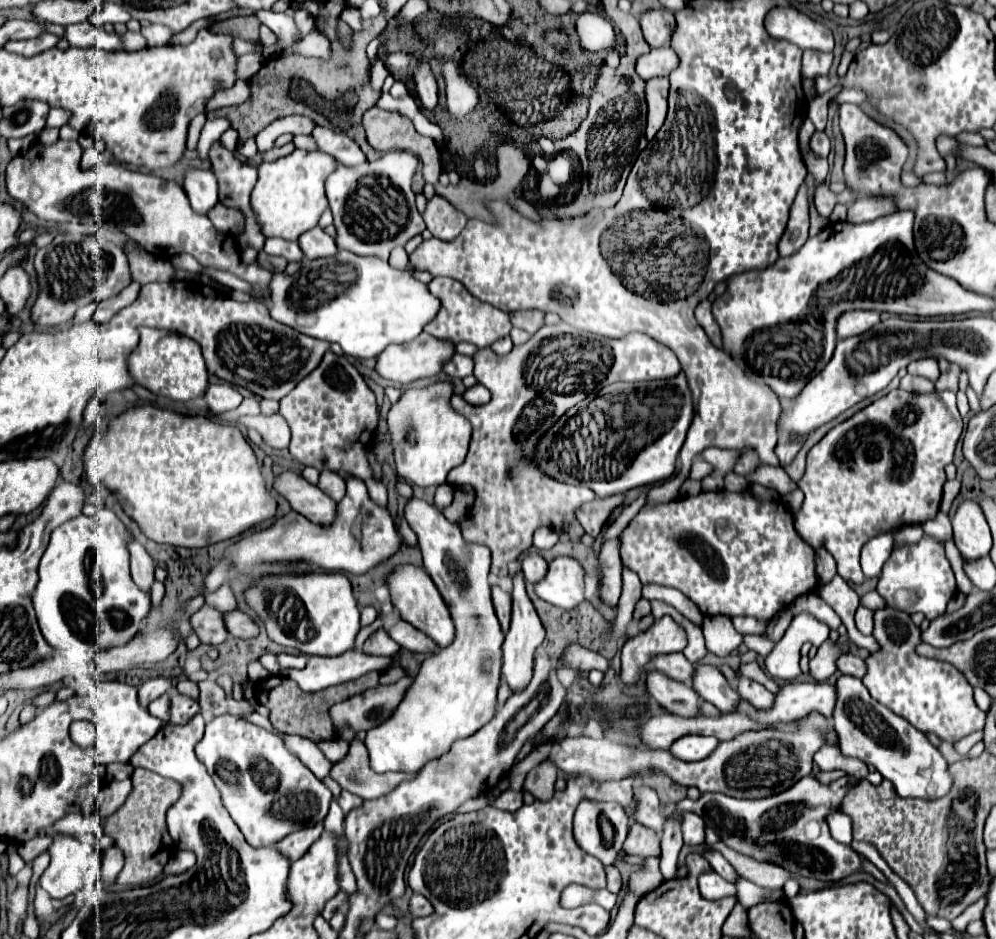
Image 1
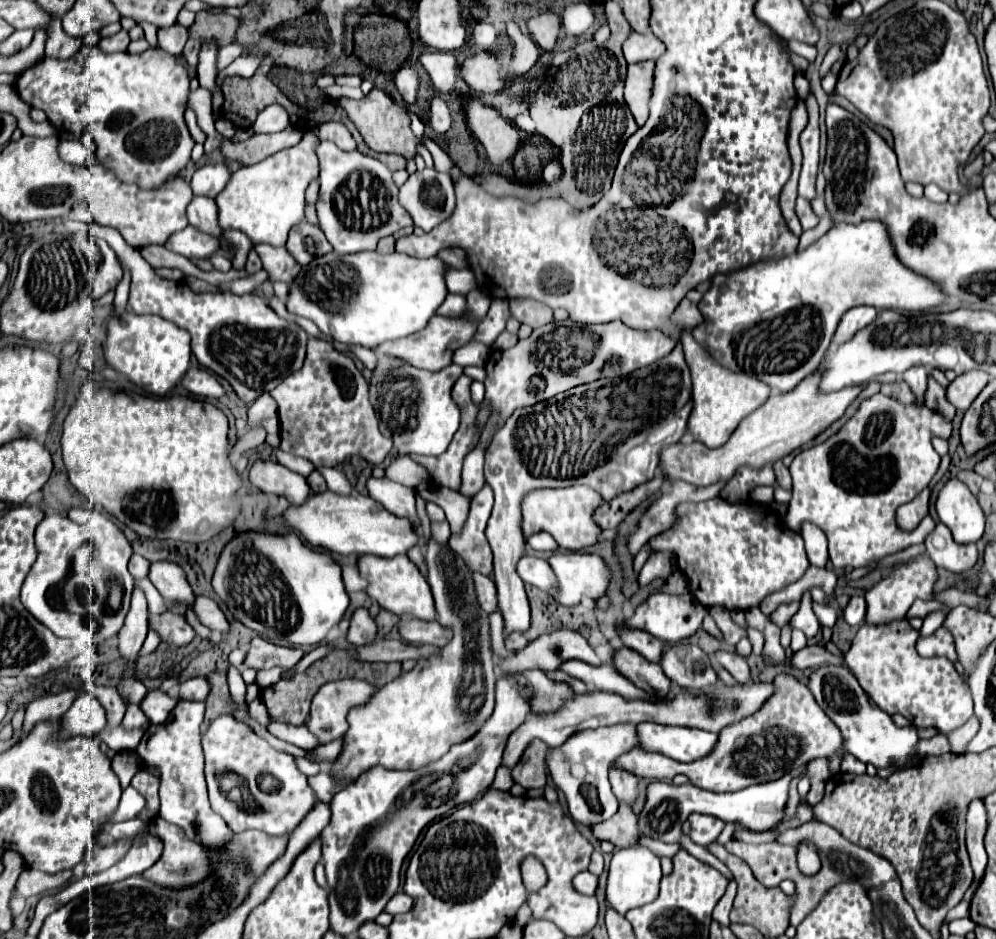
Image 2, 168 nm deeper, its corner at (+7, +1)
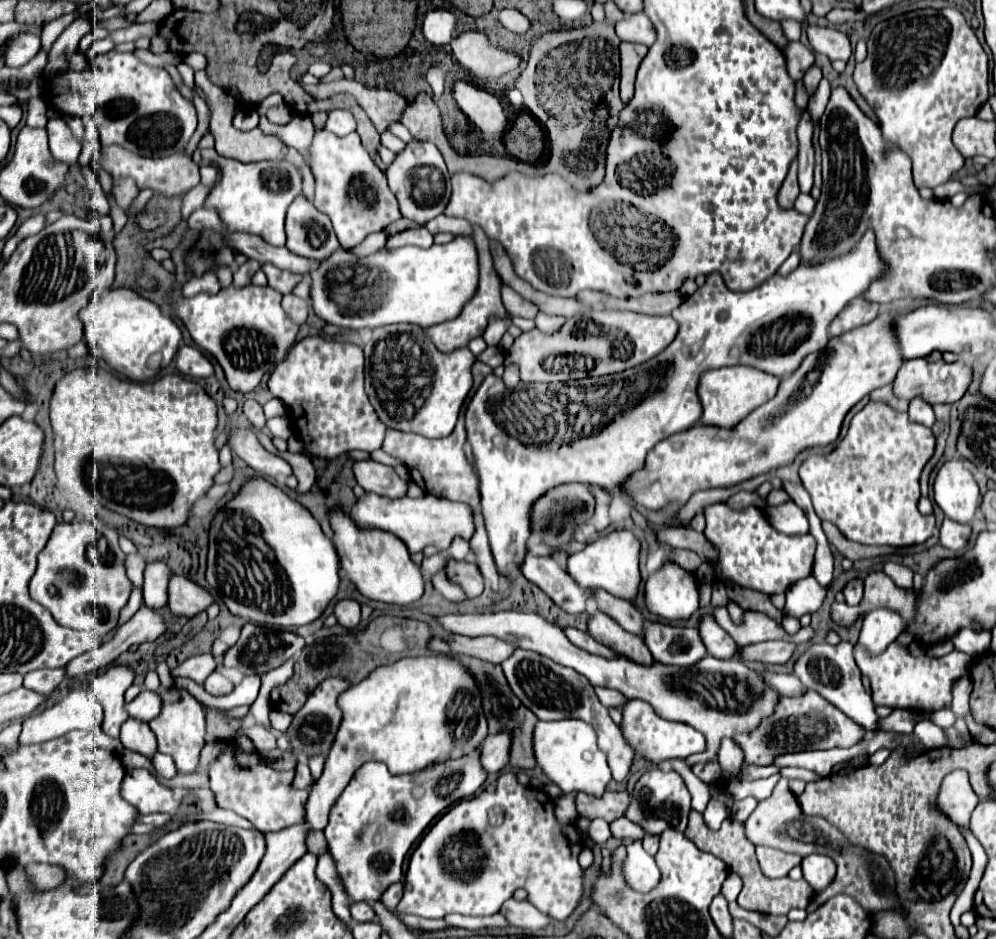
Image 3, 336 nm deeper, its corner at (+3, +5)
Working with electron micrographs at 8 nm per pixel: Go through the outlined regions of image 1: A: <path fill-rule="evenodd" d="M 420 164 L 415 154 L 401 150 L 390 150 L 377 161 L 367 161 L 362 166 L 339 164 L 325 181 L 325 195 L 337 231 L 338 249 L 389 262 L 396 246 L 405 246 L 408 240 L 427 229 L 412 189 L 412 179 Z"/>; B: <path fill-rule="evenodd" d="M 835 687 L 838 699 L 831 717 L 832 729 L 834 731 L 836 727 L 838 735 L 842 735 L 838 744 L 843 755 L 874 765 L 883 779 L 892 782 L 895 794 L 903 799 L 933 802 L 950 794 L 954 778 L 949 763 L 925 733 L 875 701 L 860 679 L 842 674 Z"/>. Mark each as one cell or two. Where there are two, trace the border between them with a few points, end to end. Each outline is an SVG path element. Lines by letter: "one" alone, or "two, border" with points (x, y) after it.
A: one
B: one

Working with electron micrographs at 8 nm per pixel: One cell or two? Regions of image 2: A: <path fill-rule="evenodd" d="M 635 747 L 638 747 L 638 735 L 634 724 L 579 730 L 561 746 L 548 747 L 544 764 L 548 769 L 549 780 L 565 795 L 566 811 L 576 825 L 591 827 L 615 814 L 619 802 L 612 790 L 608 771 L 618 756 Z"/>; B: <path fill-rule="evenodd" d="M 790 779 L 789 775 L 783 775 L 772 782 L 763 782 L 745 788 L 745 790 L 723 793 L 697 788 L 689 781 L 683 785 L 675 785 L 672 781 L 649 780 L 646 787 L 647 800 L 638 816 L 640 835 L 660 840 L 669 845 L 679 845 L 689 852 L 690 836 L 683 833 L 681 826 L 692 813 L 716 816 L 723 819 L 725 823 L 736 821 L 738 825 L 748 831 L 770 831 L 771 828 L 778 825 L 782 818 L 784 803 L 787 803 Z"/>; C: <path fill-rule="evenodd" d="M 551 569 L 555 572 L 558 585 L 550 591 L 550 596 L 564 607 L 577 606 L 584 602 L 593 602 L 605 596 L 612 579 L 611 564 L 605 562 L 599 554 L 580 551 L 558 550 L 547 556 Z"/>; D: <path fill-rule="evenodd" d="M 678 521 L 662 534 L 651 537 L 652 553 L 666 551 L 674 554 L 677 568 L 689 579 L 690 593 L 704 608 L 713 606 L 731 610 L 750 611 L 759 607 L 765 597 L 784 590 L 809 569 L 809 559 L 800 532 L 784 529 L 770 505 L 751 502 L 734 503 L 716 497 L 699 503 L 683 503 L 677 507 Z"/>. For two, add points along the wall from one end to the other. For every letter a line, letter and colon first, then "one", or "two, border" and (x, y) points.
A: one
B: one
C: one
D: one

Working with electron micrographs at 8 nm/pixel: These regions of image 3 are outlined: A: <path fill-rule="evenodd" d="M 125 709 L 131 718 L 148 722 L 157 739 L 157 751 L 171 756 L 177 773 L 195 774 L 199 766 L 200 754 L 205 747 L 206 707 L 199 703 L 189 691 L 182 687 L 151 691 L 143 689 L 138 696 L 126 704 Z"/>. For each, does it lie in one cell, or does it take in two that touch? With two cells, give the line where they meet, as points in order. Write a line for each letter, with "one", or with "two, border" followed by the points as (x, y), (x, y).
A: two, border (160, 691), (162, 699), (161, 708), (158, 714), (148, 722)

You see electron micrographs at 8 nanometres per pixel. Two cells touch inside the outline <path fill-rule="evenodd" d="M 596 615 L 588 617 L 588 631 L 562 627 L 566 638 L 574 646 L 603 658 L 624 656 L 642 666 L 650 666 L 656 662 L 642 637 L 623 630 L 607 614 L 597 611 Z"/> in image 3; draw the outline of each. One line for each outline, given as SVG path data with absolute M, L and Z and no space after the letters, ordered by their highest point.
M597 611L596 615L588 617L588 633L597 642L615 651L615 655L624 656L642 666L650 666L656 662L642 637L623 630L607 614Z
M562 627L562 629L566 638L568 638L574 646L577 646L577 648L582 648L590 652L590 654L596 654L603 658L616 657L615 651L597 642L588 631L581 631L581 629L576 629L575 627Z

